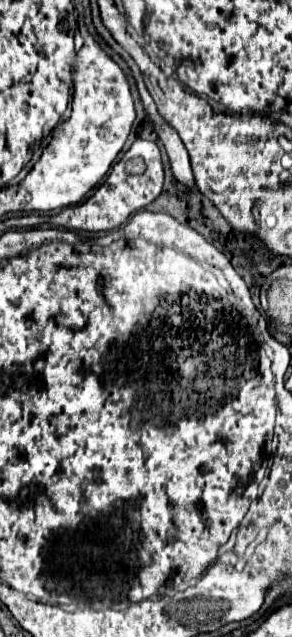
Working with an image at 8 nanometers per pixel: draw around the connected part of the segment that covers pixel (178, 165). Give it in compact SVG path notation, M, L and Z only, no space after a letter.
M122 53L122 57L126 59L126 63L130 65L130 69L132 69L132 73L134 73L134 79L136 79L136 85L138 85L138 91L140 91L140 97L142 97L142 103L144 103L144 109L146 109L146 113L150 115L150 119L152 119L152 123L154 123L154 129L156 129L160 141L162 141L164 147L166 147L166 153L168 153L170 163L172 163L172 173L174 173L174 177L176 177L180 183L184 183L186 187L194 187L194 177L192 177L192 169L190 169L190 157L188 157L188 151L186 151L182 139L180 139L178 133L170 127L170 123L156 111L156 103L154 103L154 99L150 97L150 93L148 93L144 81L142 81L142 73L140 73L136 61L134 61L130 55L126 57L124 53Z

